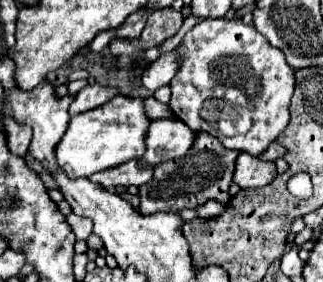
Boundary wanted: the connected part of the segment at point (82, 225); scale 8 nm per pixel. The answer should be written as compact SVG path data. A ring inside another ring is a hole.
M69 214L67 216L67 222L71 224L71 228L73 228L73 232L75 232L75 236L77 236L77 240L85 240L91 232L93 232L93 222L91 222L91 218L85 218L85 216L77 216L77 214Z

